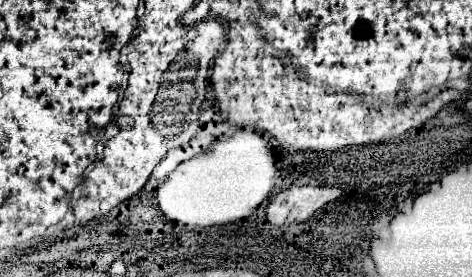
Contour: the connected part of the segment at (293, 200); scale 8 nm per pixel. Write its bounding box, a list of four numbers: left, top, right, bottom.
[266,187,342,225]

